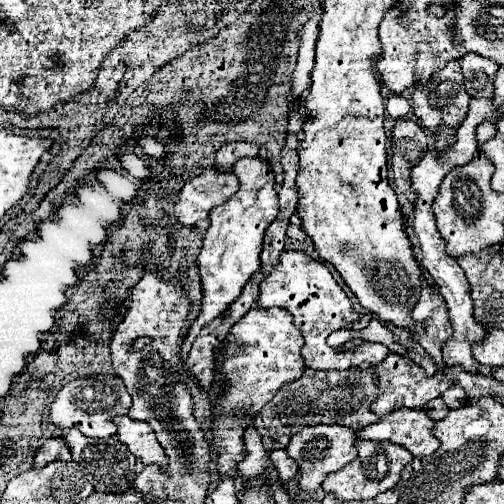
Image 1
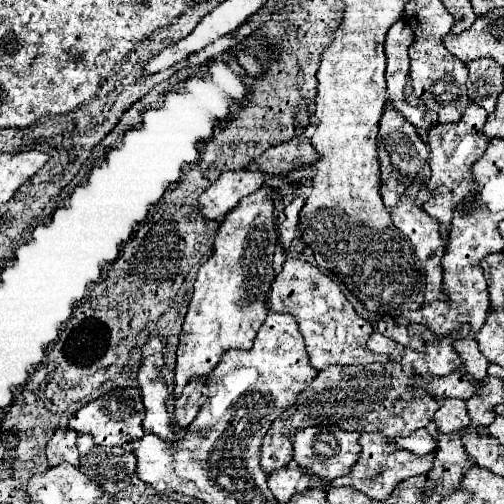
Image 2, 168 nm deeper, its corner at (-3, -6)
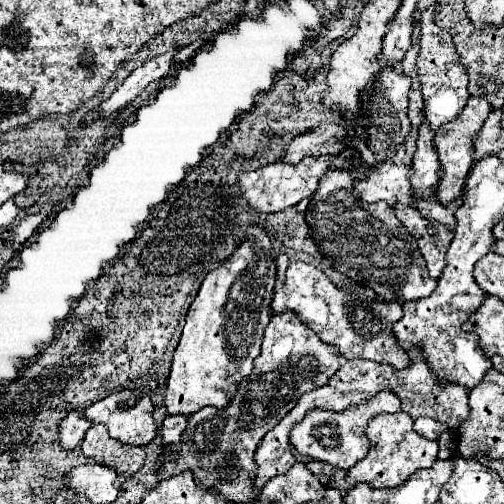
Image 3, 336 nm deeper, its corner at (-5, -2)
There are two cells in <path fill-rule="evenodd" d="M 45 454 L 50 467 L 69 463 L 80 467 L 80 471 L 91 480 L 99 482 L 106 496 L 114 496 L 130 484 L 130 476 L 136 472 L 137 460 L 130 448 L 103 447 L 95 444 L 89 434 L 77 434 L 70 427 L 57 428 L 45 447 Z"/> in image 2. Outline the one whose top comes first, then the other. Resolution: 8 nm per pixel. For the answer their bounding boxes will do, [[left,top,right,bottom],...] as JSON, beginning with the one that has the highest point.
[[45,427,79,467],[77,434,137,496]]

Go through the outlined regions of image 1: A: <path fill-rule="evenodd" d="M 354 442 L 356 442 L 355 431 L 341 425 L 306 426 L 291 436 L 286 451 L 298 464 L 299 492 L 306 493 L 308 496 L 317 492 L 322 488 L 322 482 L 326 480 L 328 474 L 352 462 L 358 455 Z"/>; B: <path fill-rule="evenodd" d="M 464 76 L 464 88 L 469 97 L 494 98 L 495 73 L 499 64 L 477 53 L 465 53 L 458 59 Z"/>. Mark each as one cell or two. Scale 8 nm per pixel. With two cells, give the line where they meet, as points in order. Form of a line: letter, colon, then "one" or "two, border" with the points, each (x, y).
A: one
B: one

